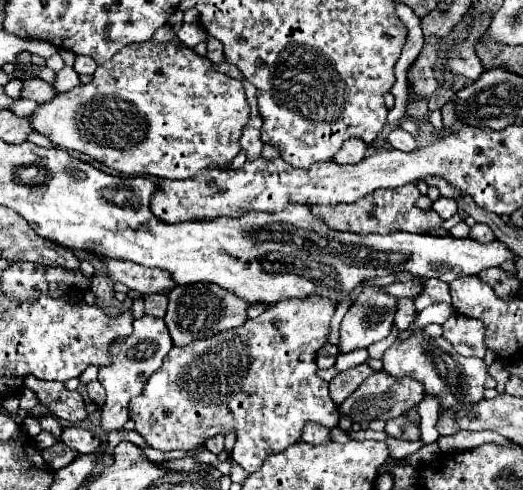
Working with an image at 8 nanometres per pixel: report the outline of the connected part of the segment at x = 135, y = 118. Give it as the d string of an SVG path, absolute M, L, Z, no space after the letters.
M143 42L143 44L131 44L131 46L125 46L121 52L117 52L111 60L107 60L105 64L97 66L95 74L93 74L93 80L89 84L81 84L69 92L63 92L61 96L53 98L51 102L47 104L41 104L33 114L31 114L31 122L33 122L33 128L35 132L47 136L55 146L59 148L65 148L65 150L75 150L75 152L81 152L109 168L113 168L115 172L119 174L127 174L127 176L149 176L149 178L167 178L167 180L185 180L189 176L195 176L197 172L201 170L209 170L209 168L223 168L227 166L235 156L237 152L241 150L239 146L239 136L241 136L241 130L243 126L247 124L249 120L249 104L247 104L247 96L245 96L245 90L241 86L239 80L227 76L227 74L221 74L217 72L211 62L203 56L197 56L191 48L185 48L185 46L175 46L173 42Z

